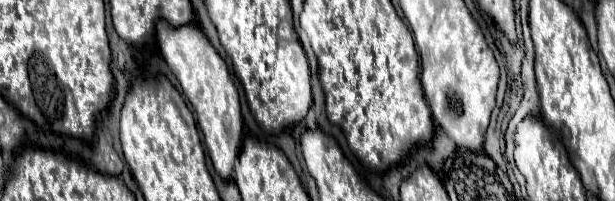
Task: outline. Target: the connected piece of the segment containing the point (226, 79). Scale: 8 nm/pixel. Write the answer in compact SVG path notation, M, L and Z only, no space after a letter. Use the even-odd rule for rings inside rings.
M158 22L156 40L166 64L178 78L186 98L190 100L198 116L198 126L204 134L204 142L206 142L210 160L214 164L214 170L224 180L230 180L234 170L234 160L238 158L238 146L242 136L242 114L240 114L238 90L232 84L226 62L214 50L214 46L204 36L204 32L194 24L174 28L168 22Z

